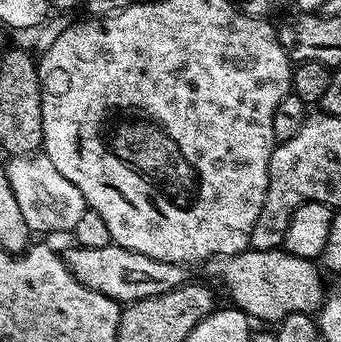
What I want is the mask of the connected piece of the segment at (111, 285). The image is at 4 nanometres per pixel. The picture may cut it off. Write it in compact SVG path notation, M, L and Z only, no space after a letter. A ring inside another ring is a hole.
M114 242L104 247L72 245L68 252L63 252L62 258L78 282L116 300L121 305L137 303L139 299L173 291L186 281L185 268L181 264L158 261L154 257L146 257L137 251L119 247Z

